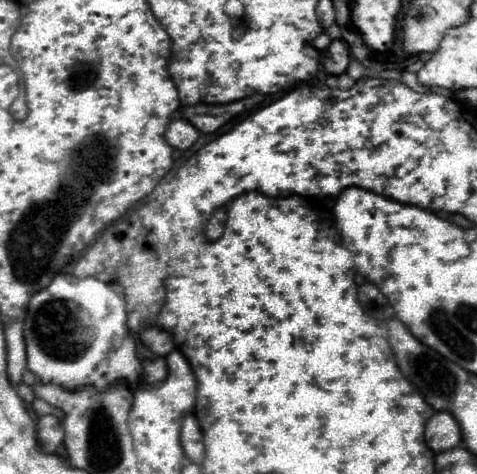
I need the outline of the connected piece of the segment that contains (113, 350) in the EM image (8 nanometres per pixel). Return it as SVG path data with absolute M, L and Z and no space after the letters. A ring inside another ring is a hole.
M56 274L44 290L36 292L30 298L28 314L24 322L24 336L28 348L28 370L44 384L64 384L64 388L84 388L84 384L92 384L92 388L108 388L108 384L116 384L116 380L128 380L130 388L136 388L136 382L156 384L162 382L168 374L166 358L142 360L138 358L136 340L130 334L126 324L126 304L120 288L116 284L102 282L98 278L76 278L70 274Z

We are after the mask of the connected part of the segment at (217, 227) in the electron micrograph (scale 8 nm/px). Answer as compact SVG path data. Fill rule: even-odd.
M218 208L218 210L210 216L210 220L208 220L206 228L204 228L204 234L208 236L208 240L218 240L218 238L222 236L224 222L226 222L226 210L224 210L224 208Z

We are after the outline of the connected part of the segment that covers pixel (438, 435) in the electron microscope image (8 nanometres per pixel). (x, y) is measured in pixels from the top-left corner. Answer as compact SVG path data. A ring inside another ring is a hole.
M436 412L426 422L424 438L426 438L428 448L438 454L438 452L456 448L460 444L460 428L448 412Z

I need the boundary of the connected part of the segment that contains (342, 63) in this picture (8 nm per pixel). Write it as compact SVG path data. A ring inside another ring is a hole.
M332 40L330 48L324 52L324 70L332 76L340 76L348 68L348 48L342 40Z

